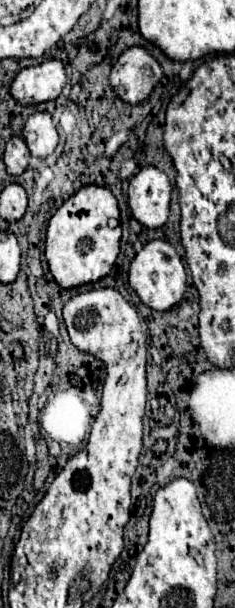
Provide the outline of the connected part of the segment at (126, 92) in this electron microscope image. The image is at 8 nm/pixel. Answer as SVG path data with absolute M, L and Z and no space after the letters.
M131 46L111 68L111 86L121 100L139 104L149 98L161 76L161 64L143 46Z

